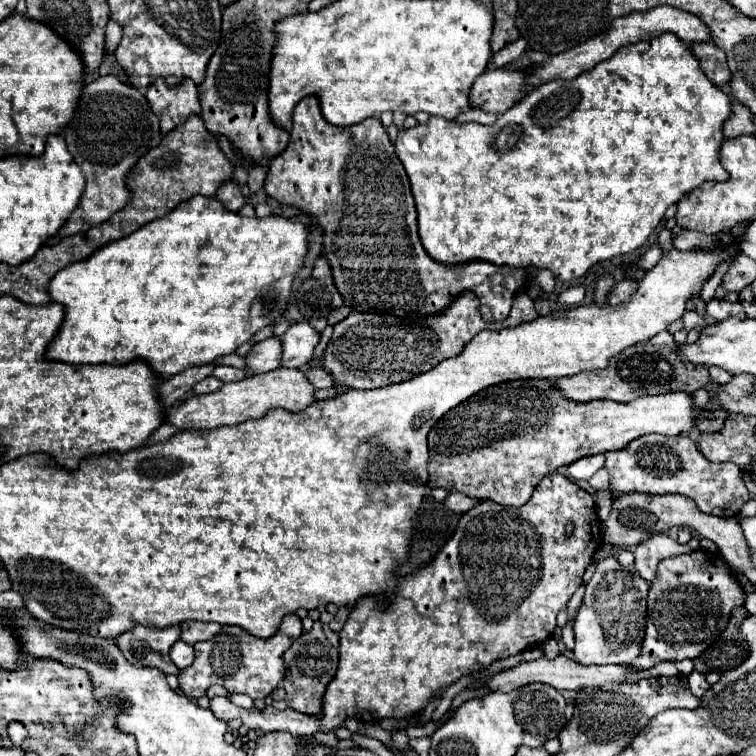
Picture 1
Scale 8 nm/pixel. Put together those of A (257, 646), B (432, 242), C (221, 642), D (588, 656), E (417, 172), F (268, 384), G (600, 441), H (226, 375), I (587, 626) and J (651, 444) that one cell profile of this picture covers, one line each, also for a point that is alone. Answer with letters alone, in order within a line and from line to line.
A C
B E
D I
F
G
H
J

